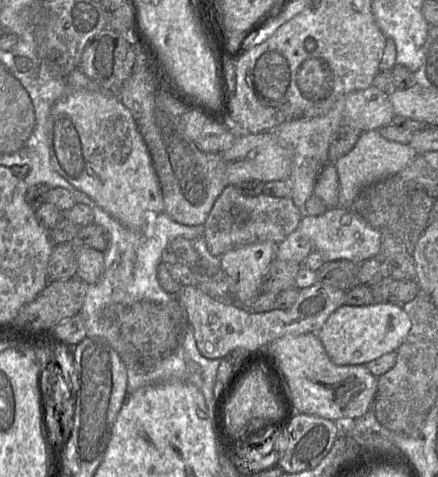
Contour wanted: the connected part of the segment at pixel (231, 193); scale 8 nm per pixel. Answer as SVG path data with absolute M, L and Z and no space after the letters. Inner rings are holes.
M227 185L204 223L204 239L210 253L216 257L237 246L263 241L279 244L297 229L302 217L303 210L290 197L246 196L236 185Z

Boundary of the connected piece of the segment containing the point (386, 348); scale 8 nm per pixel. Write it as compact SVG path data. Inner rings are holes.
M376 302L366 306L343 305L327 318L317 332L324 349L336 365L366 365L380 356L396 352L411 329L405 309L391 302Z

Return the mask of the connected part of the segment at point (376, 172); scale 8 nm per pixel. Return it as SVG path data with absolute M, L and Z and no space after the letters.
M378 130L363 132L355 146L334 163L339 178L338 208L349 209L363 188L398 173L418 155L409 144L389 141Z

